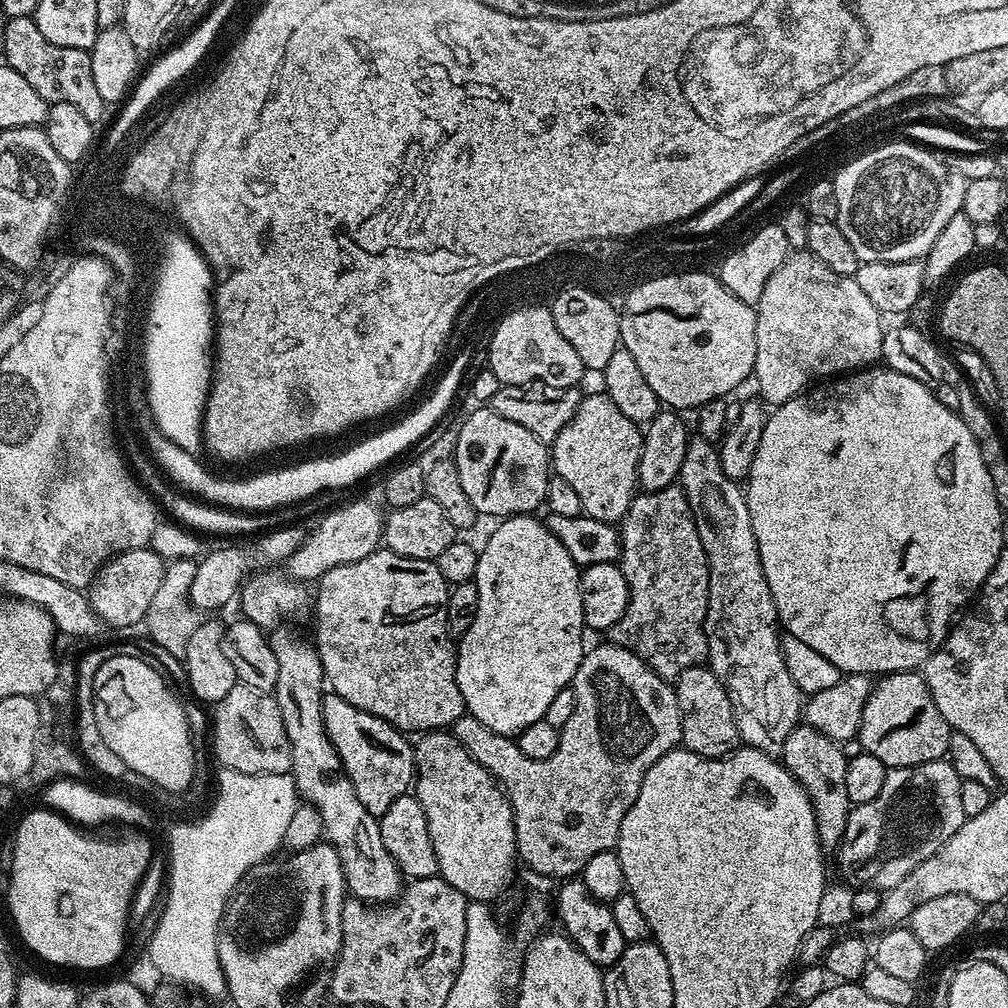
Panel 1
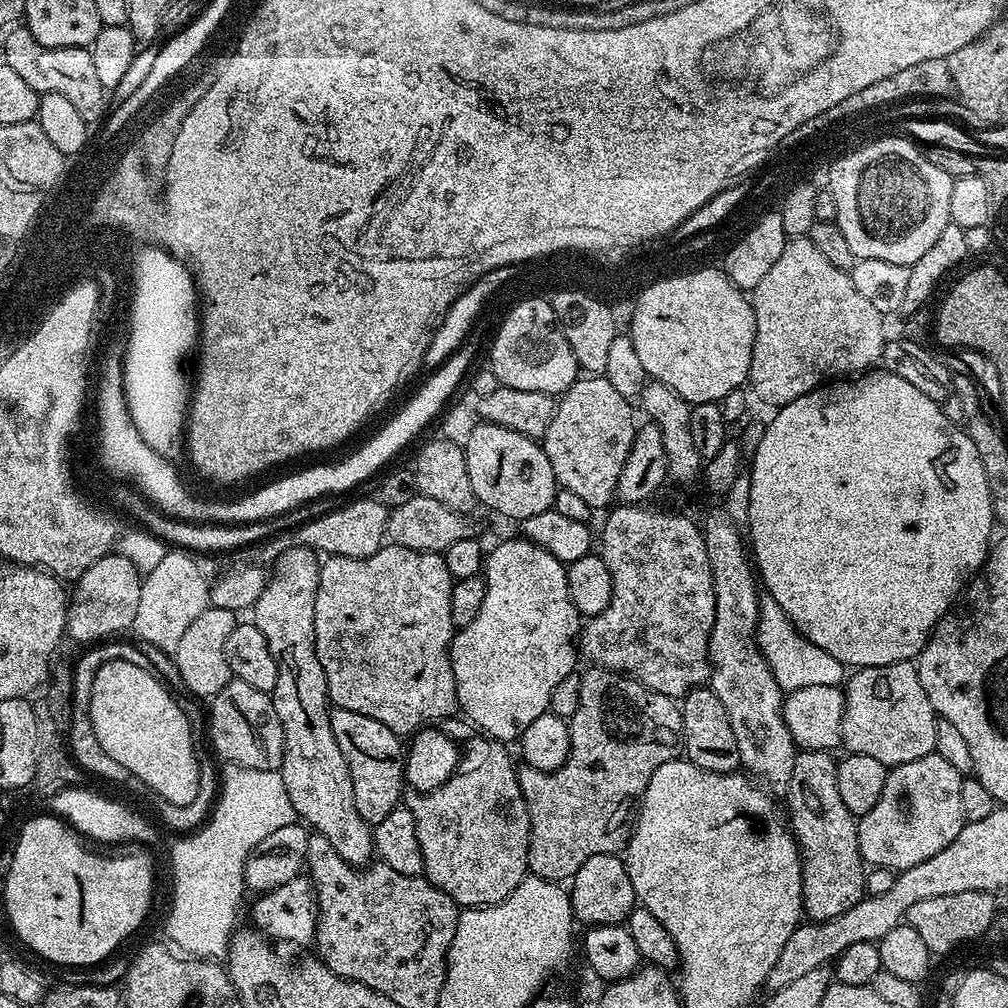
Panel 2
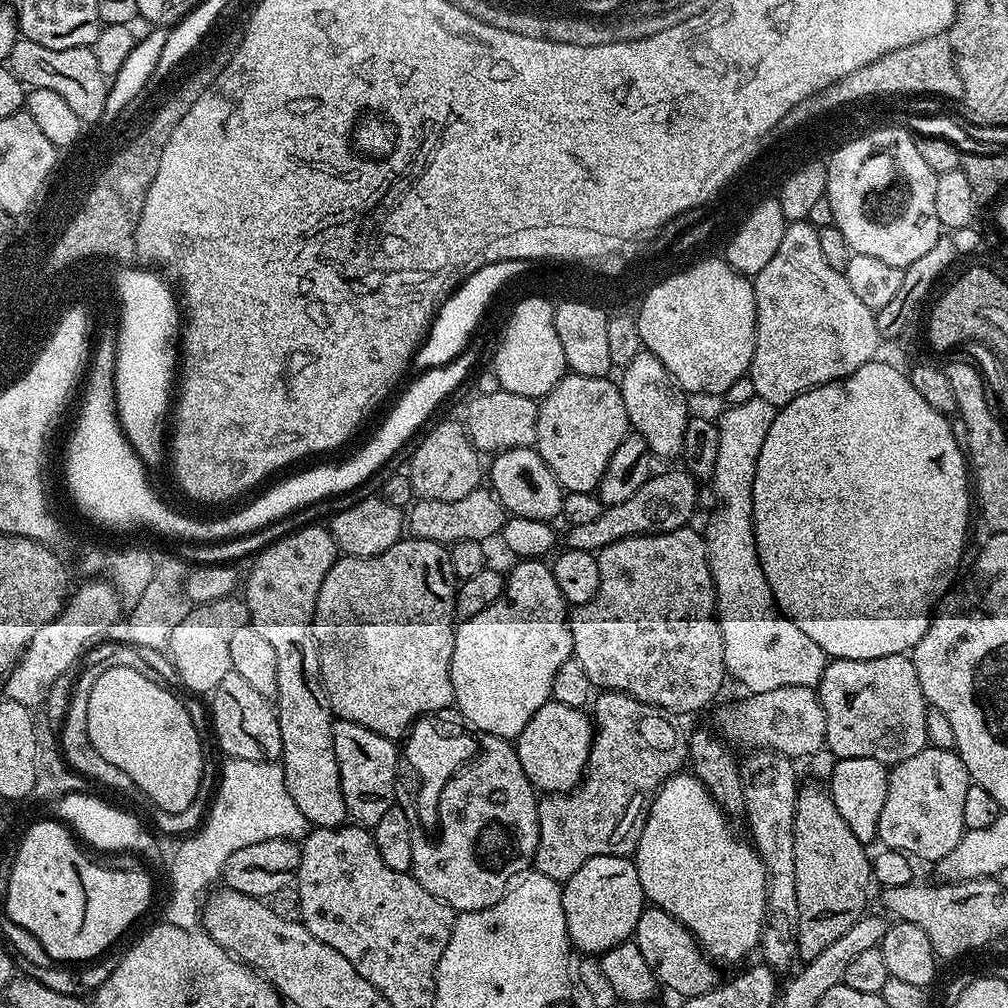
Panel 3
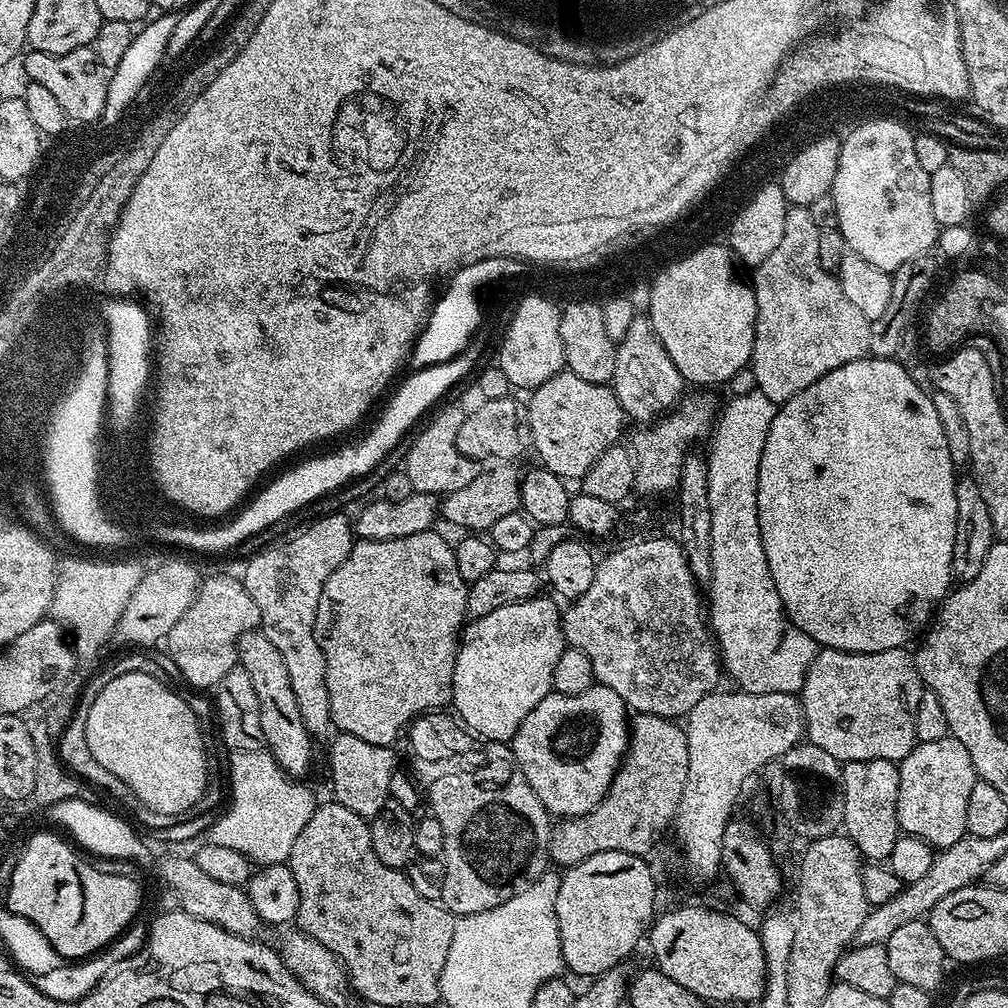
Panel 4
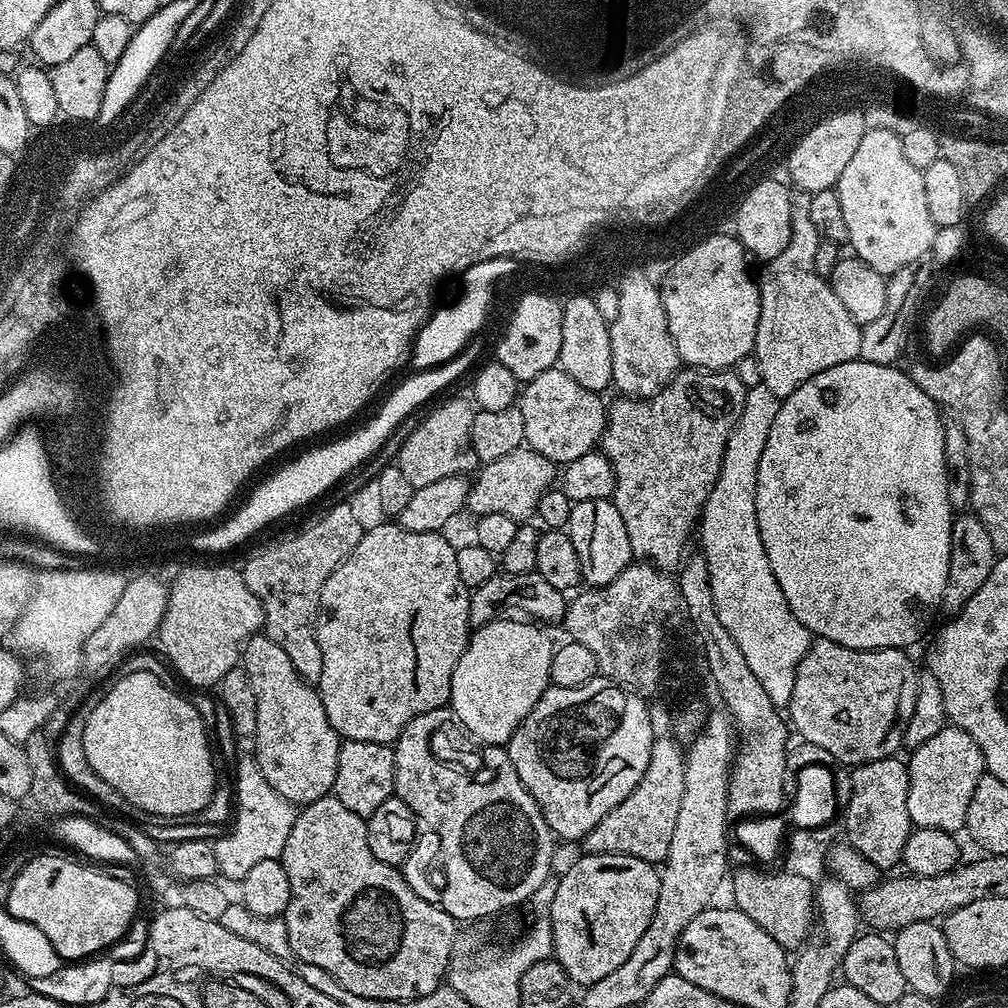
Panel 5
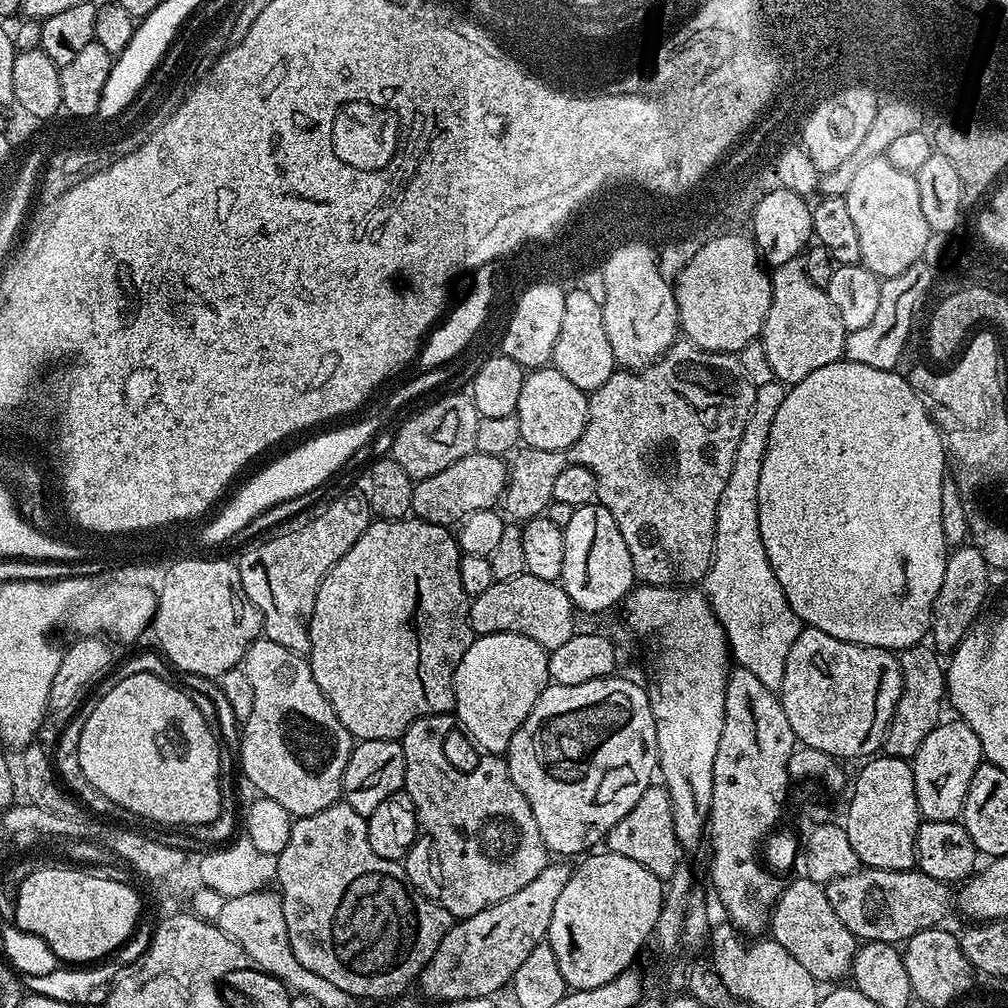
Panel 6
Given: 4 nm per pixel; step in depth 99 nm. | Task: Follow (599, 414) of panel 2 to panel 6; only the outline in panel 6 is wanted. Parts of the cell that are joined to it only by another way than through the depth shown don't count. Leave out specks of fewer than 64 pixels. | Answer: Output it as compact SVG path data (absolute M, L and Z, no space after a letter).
M545 366L529 371L522 382L522 394L518 394L515 414L518 418L521 441L534 450L567 452L576 445L588 421L588 398L589 393L578 390L578 386L574 386L574 382L569 382L555 366Z

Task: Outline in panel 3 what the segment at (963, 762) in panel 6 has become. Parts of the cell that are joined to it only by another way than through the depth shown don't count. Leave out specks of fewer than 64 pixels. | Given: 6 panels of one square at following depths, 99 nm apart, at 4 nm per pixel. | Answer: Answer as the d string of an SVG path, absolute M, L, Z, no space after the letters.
M929 746L914 754L914 758L891 765L886 806L882 806L876 840L882 842L884 848L905 852L917 861L935 862L946 858L966 831L962 822L962 806L966 802L969 783L962 758L951 748Z

